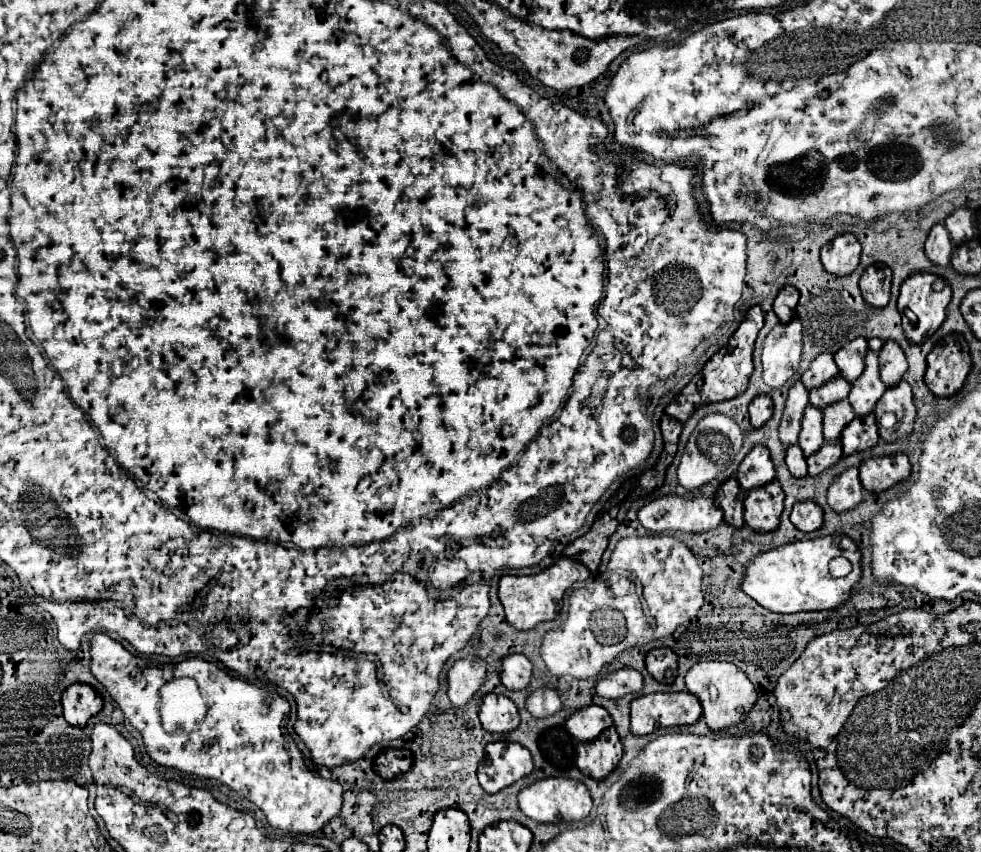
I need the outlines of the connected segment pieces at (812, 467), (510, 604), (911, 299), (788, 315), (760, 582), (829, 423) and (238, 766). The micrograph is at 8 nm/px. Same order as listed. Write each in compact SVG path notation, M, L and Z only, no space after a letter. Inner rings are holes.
M824 444L818 452L808 456L808 474L820 474L822 470L830 468L832 464L838 462L838 458L842 456L842 444Z
M558 558L554 562L554 566L534 574L534 576L512 576L506 574L500 578L500 586L498 586L498 598L506 610L506 620L508 624L512 624L518 630L528 630L534 628L536 624L540 624L542 620L552 620L560 614L562 608L562 596L568 590L568 586L572 586L574 582L582 582L590 576L590 570L580 564L578 560L572 558Z
M916 272L900 286L900 312L910 308L916 314L916 324L906 318L906 336L916 344L922 344L942 326L946 306L952 298L950 286L944 286L942 290L934 288L936 280L936 274Z
M784 286L778 292L776 300L774 300L774 314L786 324L786 322L790 322L794 318L796 304L798 304L798 292L796 292L796 288Z
M820 536L820 538L796 540L780 548L772 548L758 554L754 560L746 564L742 590L770 612L794 614L802 610L826 610L844 604L850 596L852 584L856 584L858 580L860 580L860 550L856 542L850 540L848 536L840 536L840 542L834 544L830 536ZM836 556L844 556L852 564L852 572L844 578L834 578L828 572L828 564Z
M838 400L836 404L830 404L828 408L824 408L822 412L824 412L824 438L826 438L826 442L840 440L844 426L848 422L852 422L852 418L856 416L852 412L852 406L848 404L848 400Z
M98 632L90 640L90 672L94 678L108 690L108 694L116 700L124 716L130 720L130 724L142 734L144 746L148 756L158 762L160 766L176 768L182 772L192 772L204 778L214 778L232 788L234 792L242 794L250 802L254 802L268 818L272 828L290 830L290 832L316 832L322 830L324 824L328 824L342 808L342 786L334 780L324 780L316 774L312 774L296 744L290 736L286 736L286 720L290 712L290 704L286 698L282 698L276 692L270 692L266 688L258 688L242 678L228 676L228 672L220 670L216 664L206 662L202 658L186 658L178 662L174 668L152 668L152 666L138 666L138 660L114 638L110 638L104 632ZM190 676L198 682L200 690L206 694L208 714L198 730L192 734L186 734L182 730L176 730L172 734L164 732L160 724L158 714L158 690L164 686L164 682Z

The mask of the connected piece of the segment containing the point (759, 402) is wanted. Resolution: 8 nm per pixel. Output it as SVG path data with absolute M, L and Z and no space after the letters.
M758 394L750 402L750 422L754 428L760 428L772 416L772 398L766 394Z

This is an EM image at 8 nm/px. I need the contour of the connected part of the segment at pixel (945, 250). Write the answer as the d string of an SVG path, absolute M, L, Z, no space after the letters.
M934 224L926 240L926 256L938 266L948 266L952 250L954 250L954 244L944 224Z

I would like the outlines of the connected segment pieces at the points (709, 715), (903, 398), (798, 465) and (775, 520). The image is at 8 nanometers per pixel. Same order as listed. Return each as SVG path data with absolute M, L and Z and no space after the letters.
M708 660L708 662L694 664L686 674L686 688L688 688L688 692L698 696L698 700L704 708L702 716L704 716L706 724L710 726L710 730L714 730L714 732L742 722L758 698L758 692L754 688L754 684L748 680L748 676L730 662L710 662Z
M900 380L896 386L886 388L884 396L878 400L874 408L876 418L880 418L884 412L894 412L898 422L892 428L880 428L880 432L902 432L902 434L912 432L916 408L912 402L912 388L908 386L906 380Z
M798 444L792 446L792 448L786 448L786 464L788 464L788 470L792 472L794 478L806 476L806 456L798 448Z
M778 480L750 490L744 500L744 520L756 532L770 532L780 524L784 508L784 490Z

